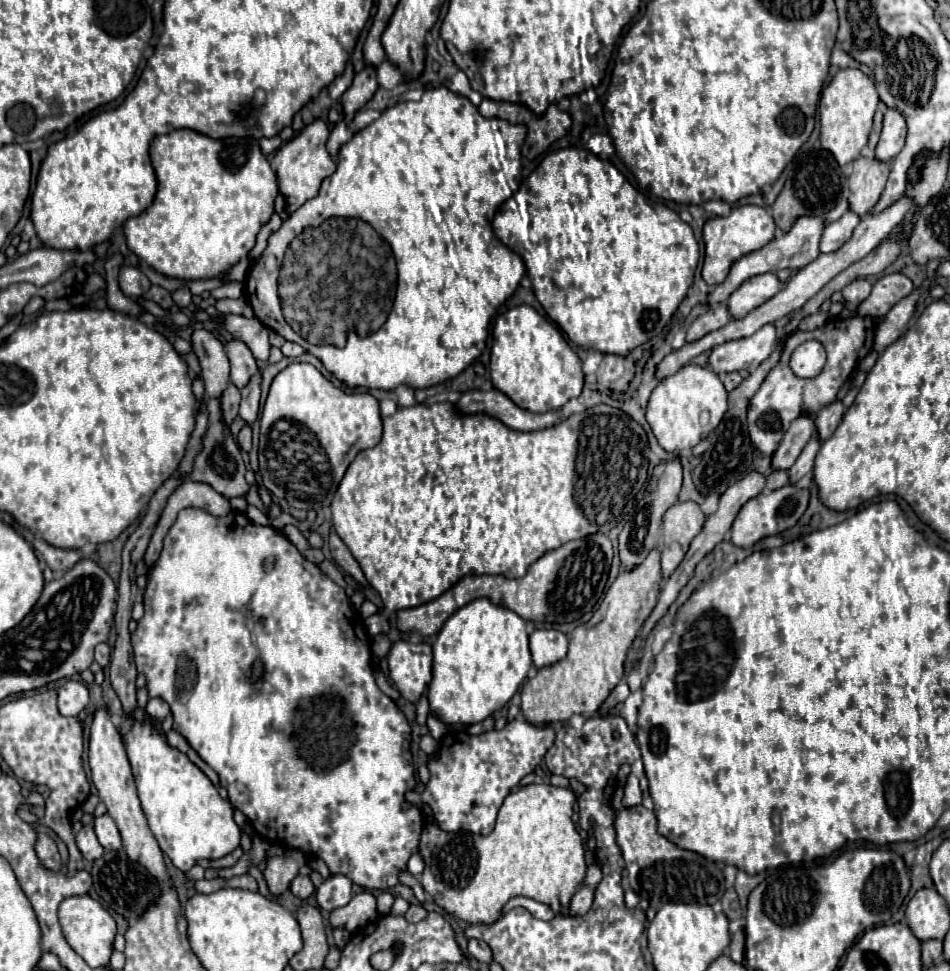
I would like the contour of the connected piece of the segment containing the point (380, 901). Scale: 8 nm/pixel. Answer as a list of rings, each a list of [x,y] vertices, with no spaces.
[[[382,892],[377,898],[377,910],[380,914],[389,914],[390,909],[394,903],[394,896],[389,892]]]

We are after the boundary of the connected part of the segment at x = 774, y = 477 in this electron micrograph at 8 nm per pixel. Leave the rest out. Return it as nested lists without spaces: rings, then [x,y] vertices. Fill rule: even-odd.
[[[775,469],[769,477],[767,477],[767,491],[773,491],[773,489],[779,489],[783,485],[789,483],[789,475],[785,469]]]

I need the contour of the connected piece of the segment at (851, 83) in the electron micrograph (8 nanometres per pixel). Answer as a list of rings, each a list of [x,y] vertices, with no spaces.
[[[841,69],[833,81],[823,89],[819,103],[819,121],[821,121],[821,145],[831,151],[839,165],[851,163],[861,155],[861,149],[867,143],[873,115],[879,103],[877,89],[873,81],[861,69]]]

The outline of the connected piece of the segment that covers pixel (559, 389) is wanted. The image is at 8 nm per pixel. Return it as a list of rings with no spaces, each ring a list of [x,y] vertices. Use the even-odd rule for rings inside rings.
[[[517,305],[497,315],[489,369],[493,385],[521,409],[533,413],[561,409],[571,397],[579,397],[583,389],[581,359],[563,339],[561,331],[531,305]]]

